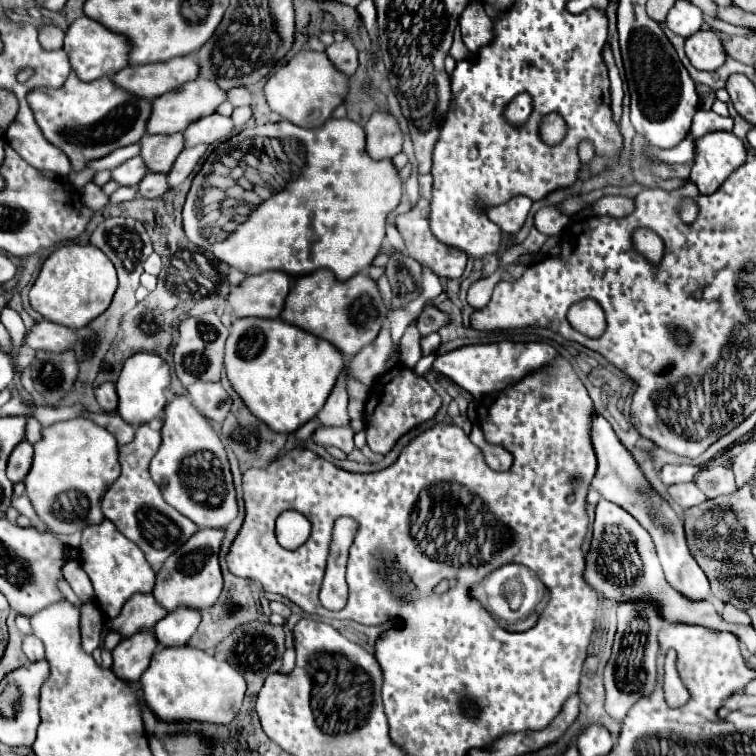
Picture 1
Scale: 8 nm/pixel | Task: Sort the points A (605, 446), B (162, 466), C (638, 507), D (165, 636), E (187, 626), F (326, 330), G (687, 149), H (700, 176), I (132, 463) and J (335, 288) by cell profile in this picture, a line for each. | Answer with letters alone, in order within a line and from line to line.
A C
B
D E
F J
G
H
I

